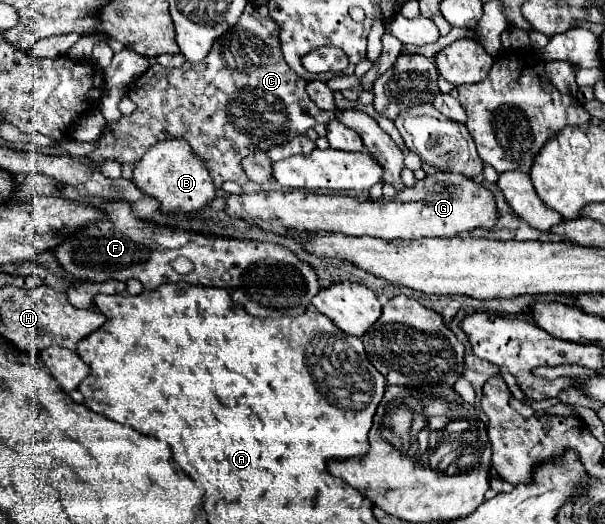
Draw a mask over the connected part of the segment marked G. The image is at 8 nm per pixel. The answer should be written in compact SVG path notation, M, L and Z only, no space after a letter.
M435 172L433 176L427 174L423 180L417 180L415 186L407 186L401 194L397 194L391 200L385 198L365 198L365 196L339 196L339 194L307 194L301 190L293 192L259 192L259 194L225 194L227 206L225 212L229 216L237 216L247 220L249 224L259 226L265 232L281 234L289 228L295 230L307 230L307 232L341 232L349 236L375 236L383 240L419 240L427 236L439 236L439 238L451 238L459 236L461 232L471 232L477 228L493 230L497 222L497 204L495 196L477 184L475 180L455 174L455 172Z

